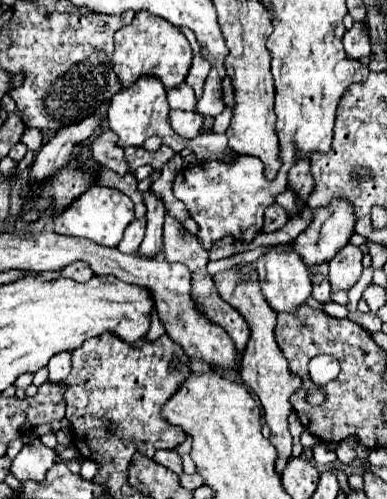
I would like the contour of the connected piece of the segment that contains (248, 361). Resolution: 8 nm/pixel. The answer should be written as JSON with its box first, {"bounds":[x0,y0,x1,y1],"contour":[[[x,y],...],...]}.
{"bounds":[213,263,301,473],"contour":[[[241,263],[227,271],[213,275],[213,283],[215,283],[219,297],[225,303],[229,303],[231,307],[235,307],[251,327],[251,339],[249,339],[249,345],[247,345],[247,349],[243,353],[243,361],[241,361],[241,379],[259,397],[259,401],[263,405],[265,423],[271,429],[269,441],[277,449],[275,471],[281,473],[291,457],[291,447],[293,447],[293,437],[289,433],[289,423],[287,423],[287,417],[291,413],[289,397],[295,389],[299,389],[301,381],[299,381],[299,377],[291,377],[291,371],[287,369],[287,361],[279,353],[279,347],[275,345],[273,329],[275,329],[277,313],[267,305],[259,279],[255,277],[255,267],[251,263]]]}

